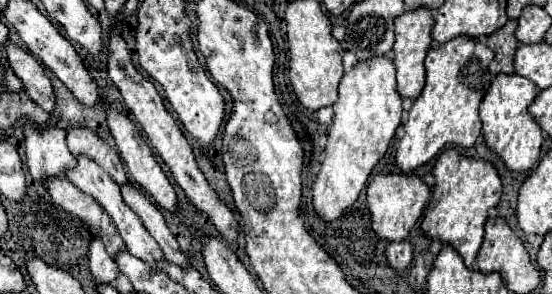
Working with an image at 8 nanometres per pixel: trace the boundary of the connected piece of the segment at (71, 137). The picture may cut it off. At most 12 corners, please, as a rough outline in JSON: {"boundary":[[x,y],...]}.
{"boundary":[[70,126],[74,156],[88,156],[118,184],[128,182],[118,152],[94,130]]}

